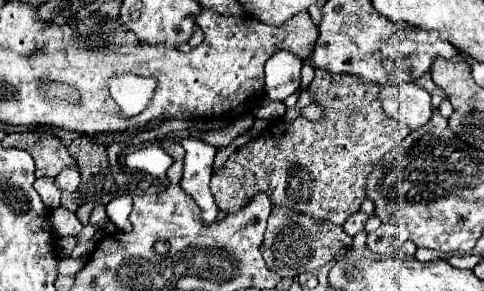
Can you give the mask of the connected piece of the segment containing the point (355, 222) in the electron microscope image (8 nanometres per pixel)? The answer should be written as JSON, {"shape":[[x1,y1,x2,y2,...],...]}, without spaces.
{"shape":[[353,212,353,216,349,216,349,220,343,224,343,230,349,234,349,236,355,236,359,234,361,230,365,230,365,222,367,222,367,214,365,212]]}

